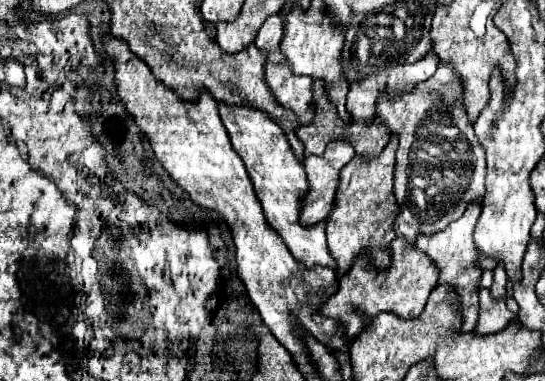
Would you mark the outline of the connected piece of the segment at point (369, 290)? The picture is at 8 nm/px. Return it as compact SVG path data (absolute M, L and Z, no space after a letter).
M394 240L392 242L392 264L386 268L386 272L378 272L374 264L370 262L370 256L366 252L360 254L360 258L354 260L352 268L340 278L340 290L328 298L328 304L320 306L320 312L324 316L338 318L348 328L348 336L354 338L364 328L364 318L374 318L380 312L394 312L402 318L418 316L424 310L424 304L436 286L436 264L424 256L414 244L406 240Z

